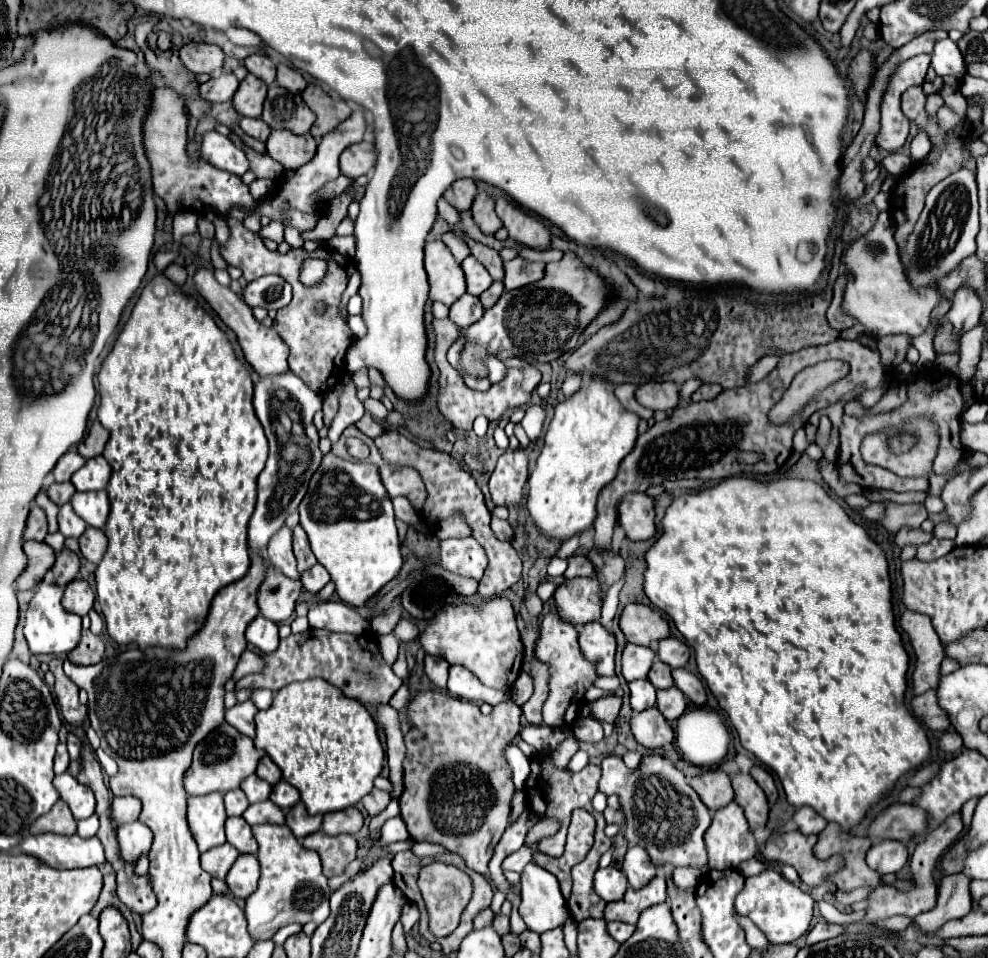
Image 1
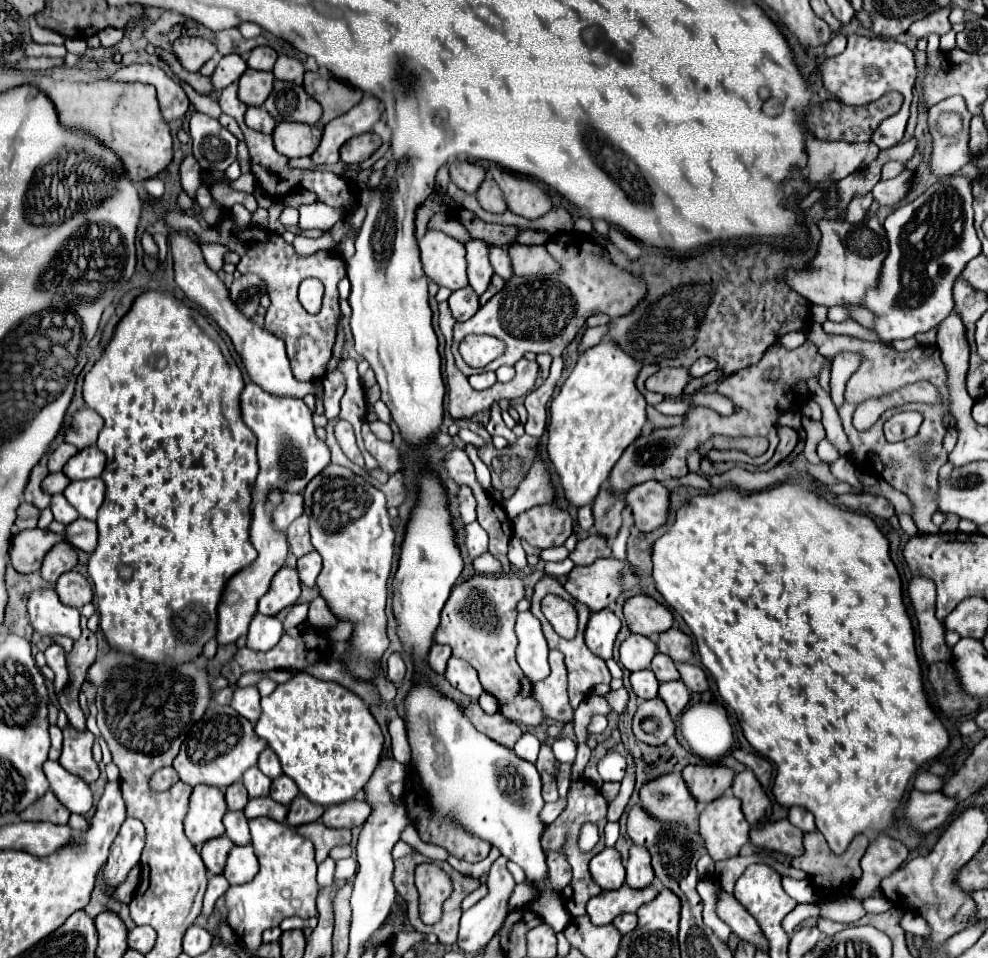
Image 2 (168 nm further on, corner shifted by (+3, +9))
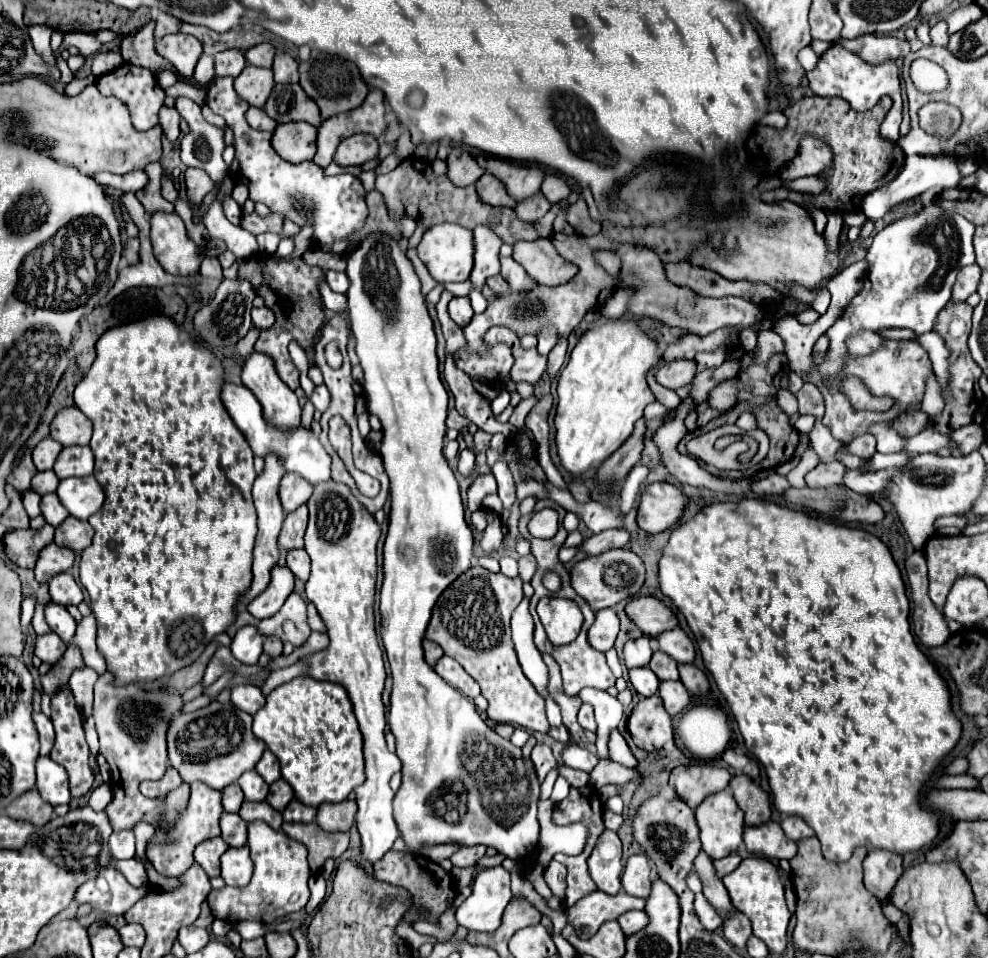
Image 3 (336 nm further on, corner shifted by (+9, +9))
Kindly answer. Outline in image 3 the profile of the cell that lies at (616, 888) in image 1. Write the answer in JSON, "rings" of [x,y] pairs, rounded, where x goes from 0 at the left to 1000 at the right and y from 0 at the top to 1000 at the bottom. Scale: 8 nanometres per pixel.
{"rings":[[[613,865],[605,878],[603,884],[595,897],[597,905],[597,915],[603,922],[603,926],[615,934],[623,934],[630,924],[628,924],[628,913],[630,913],[630,882],[623,872],[623,867]]]}

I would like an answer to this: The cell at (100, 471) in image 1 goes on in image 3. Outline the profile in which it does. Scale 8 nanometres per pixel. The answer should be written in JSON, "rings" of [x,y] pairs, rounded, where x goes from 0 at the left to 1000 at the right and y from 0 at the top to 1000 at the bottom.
{"rings":[[[65,467],[55,483],[55,494],[59,496],[59,500],[87,498],[93,496],[93,490],[95,475],[91,467]]]}

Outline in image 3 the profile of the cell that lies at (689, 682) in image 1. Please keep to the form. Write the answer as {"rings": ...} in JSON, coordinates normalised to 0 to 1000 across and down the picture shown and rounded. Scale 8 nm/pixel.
{"rings":[[[688,692],[686,700],[688,700],[688,711],[694,715],[694,719],[700,725],[715,725],[719,721],[717,707],[704,694],[690,694]]]}

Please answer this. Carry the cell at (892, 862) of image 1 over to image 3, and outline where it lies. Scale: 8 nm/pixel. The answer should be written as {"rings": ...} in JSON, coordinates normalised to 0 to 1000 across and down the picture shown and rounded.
{"rings":[[[883,886],[874,897],[874,924],[891,941],[897,941],[913,913],[913,895]]]}

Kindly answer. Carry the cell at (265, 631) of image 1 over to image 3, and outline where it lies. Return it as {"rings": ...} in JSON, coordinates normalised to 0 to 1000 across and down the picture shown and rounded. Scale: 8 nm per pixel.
{"rings":[[[251,652],[241,657],[239,665],[233,671],[233,680],[247,694],[259,694],[261,686],[265,684],[265,671],[267,665],[261,661],[259,652]]]}

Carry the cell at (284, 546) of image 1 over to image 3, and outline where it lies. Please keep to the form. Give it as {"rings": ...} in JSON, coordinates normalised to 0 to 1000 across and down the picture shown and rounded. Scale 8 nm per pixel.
{"rings":[[[289,494],[283,504],[283,521],[289,535],[302,531],[302,527],[310,525],[318,513],[318,506],[306,500],[302,494]]]}

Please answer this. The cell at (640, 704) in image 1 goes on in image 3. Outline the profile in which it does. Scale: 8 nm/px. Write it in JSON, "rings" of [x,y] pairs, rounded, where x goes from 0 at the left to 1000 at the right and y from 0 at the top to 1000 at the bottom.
{"rings":[[[646,696],[646,698],[638,698],[638,713],[650,728],[658,728],[666,721],[668,709],[660,703],[658,696]]]}

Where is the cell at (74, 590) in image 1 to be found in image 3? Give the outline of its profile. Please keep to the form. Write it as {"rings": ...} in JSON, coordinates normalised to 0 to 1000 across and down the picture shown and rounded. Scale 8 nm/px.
{"rings":[[[71,596],[53,602],[51,606],[51,623],[59,632],[81,632],[83,629],[83,615],[77,611]]]}

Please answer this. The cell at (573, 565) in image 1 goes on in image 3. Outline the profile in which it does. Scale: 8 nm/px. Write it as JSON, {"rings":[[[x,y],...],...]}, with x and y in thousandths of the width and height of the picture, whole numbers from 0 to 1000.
{"rings":[[[617,552],[617,554],[609,554],[605,558],[599,558],[595,565],[589,567],[589,575],[593,575],[595,579],[607,579],[615,573],[623,573],[623,571],[634,571],[638,567],[638,556],[634,552]]]}

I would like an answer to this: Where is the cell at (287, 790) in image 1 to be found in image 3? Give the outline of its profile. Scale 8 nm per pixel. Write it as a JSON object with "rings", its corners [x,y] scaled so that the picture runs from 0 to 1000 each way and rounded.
{"rings":[[[281,813],[273,819],[273,828],[269,832],[269,836],[273,838],[273,842],[277,842],[279,847],[285,847],[298,832],[298,826],[294,824],[294,819],[287,813]]]}

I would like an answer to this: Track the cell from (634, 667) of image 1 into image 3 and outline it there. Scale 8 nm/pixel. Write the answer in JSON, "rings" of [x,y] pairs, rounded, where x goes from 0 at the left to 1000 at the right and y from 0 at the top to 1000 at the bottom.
{"rings":[[[650,663],[646,667],[640,667],[640,669],[634,669],[634,673],[632,673],[632,690],[634,690],[636,698],[654,696],[658,692],[660,677],[658,677],[656,669],[658,667],[654,663]]]}

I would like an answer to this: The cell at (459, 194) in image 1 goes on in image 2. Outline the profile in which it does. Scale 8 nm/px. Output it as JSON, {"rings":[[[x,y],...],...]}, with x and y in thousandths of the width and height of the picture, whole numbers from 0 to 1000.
{"rings":[[[462,166],[453,172],[455,176],[455,187],[457,191],[472,199],[472,201],[482,201],[482,197],[486,195],[486,191],[490,189],[490,176],[486,172],[474,170],[470,166]]]}

